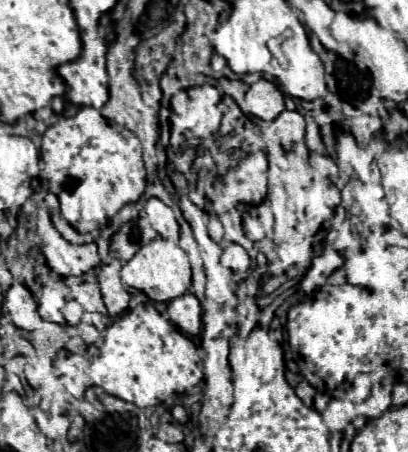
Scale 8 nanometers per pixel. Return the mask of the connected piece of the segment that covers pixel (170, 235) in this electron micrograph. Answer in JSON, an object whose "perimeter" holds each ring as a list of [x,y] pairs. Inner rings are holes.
{"perimeter":[[[148,199],[146,201],[146,217],[152,225],[152,229],[162,239],[176,241],[180,237],[180,227],[176,223],[176,217],[168,205],[164,205],[160,199]]]}

